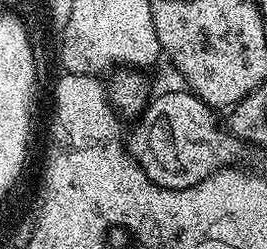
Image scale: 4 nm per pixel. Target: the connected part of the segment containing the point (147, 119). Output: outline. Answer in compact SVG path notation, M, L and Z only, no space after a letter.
M190 90L183 92L163 92L160 96L152 95L148 99L146 108L134 121L135 133L128 135L125 147L134 156L139 168L149 177L153 183L162 188L192 188L197 186L205 178L209 178L215 172L223 168L229 168L240 163L239 155L245 148L241 141L226 127L221 126L216 113L212 108Z

